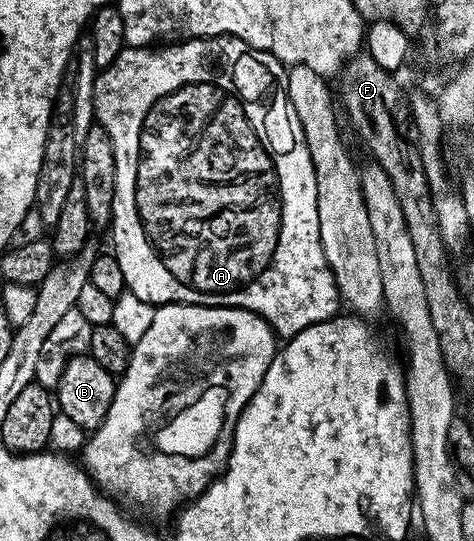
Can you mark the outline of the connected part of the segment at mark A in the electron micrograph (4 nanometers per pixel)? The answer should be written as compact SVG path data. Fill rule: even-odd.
M236 36L187 38L166 46L146 48L124 47L123 53L95 78L95 120L109 134L115 165L117 186L113 194L113 210L109 233L115 243L113 254L125 274L127 288L137 298L152 306L164 304L200 304L210 308L244 308L262 316L276 337L290 338L322 320L332 319L340 311L339 287L319 241L317 218L317 180L305 134L297 123L287 96L288 69L272 52L257 50Z

